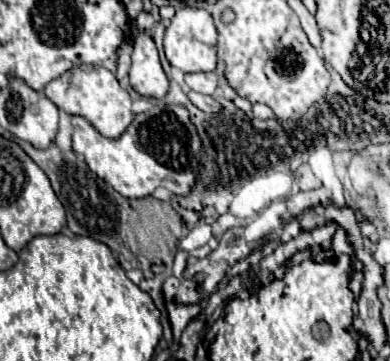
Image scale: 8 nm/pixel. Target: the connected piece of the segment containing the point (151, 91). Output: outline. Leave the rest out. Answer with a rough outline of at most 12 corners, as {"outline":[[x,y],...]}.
{"outline":[[149,34],[133,42],[129,80],[135,92],[161,100],[169,82]]}

